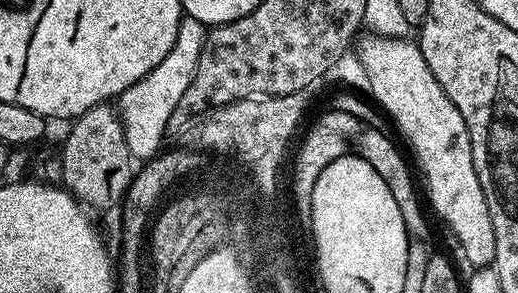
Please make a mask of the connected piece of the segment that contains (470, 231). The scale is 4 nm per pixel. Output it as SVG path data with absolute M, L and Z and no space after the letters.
M372 32L366 36L358 38L357 54L369 75L370 96L375 96L376 103L395 120L396 127L411 144L427 180L431 205L455 236L464 259L472 261L475 267L490 266L495 260L497 235L493 235L493 219L485 203L485 191L481 191L473 167L471 140L461 111L453 107L441 83L433 79L433 71L429 71L429 63L425 63L425 55L421 55L414 40L388 39Z

